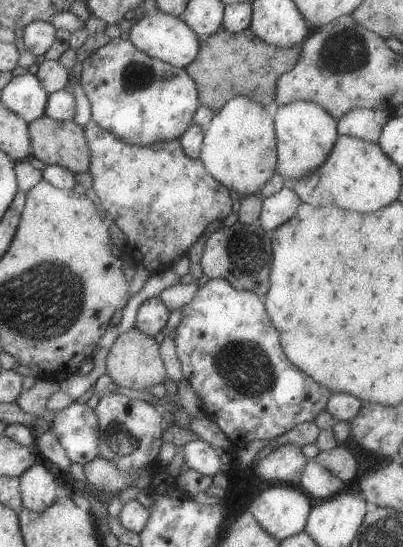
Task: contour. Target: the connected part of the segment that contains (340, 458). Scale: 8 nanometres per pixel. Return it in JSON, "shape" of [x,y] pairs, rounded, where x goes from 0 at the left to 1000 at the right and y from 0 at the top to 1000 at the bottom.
{"shape":[[[836,814],[819,824],[792,826],[779,843],[787,843],[819,865],[834,868],[861,888],[868,879],[878,879],[878,872],[888,865],[888,843],[883,843],[873,826],[854,815]]]}

